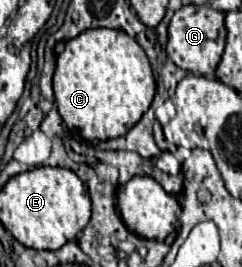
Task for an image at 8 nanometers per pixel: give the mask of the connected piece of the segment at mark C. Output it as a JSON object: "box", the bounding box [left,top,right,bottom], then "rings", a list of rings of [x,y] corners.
{"box":[54,28,156,142],"rings":[[[110,28],[86,30],[80,36],[68,40],[64,52],[56,60],[56,72],[54,72],[56,108],[64,124],[86,142],[104,142],[126,134],[126,130],[130,130],[130,126],[134,126],[134,122],[138,122],[138,118],[142,118],[142,114],[150,108],[154,92],[156,92],[156,80],[146,52],[134,38],[130,38],[122,30],[110,30]]]}

